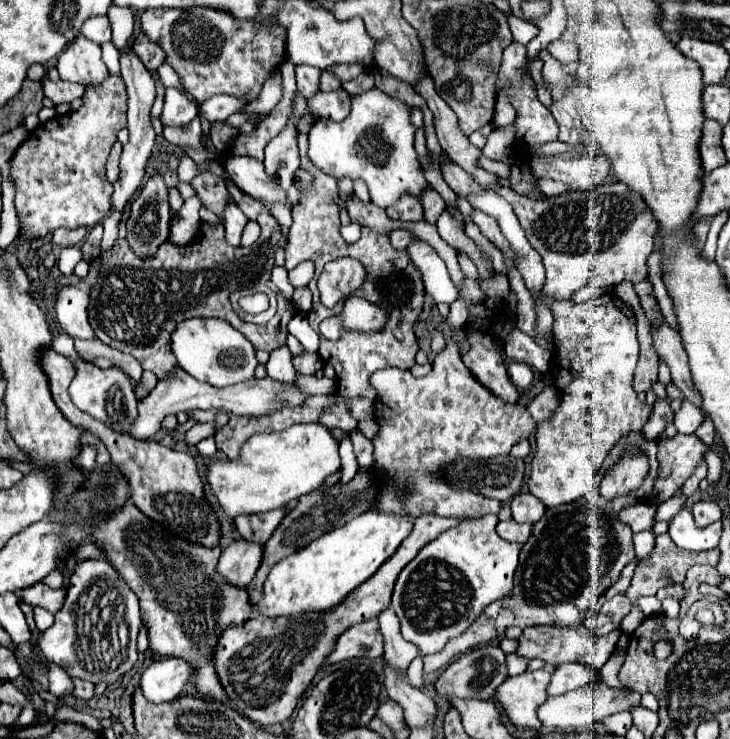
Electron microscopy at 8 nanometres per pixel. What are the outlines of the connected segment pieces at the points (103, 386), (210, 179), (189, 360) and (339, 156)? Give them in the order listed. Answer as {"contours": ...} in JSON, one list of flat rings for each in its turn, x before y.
{"contours":[[[74,362,78,368,78,374,74,378,74,382,70,384,70,396,72,402,86,414,94,416,96,420,104,422,108,428,120,432,120,434,128,434,130,426,134,424,134,418,138,418,138,400,134,394,134,386,132,380,118,368,96,368,88,362]],[[204,170,192,180,192,186,196,188,196,196,202,200,202,204,208,210,212,210,218,216,224,216,226,202,232,202,232,196,226,190,222,176,216,176,216,174]],[[190,318,186,322,180,322,170,338,170,346,182,370,186,370,200,382,218,388,250,380,258,366,254,346,248,342,248,338,228,322,216,318]],[[378,88,358,94,352,98,352,112,344,122,320,120,312,126,308,134,308,156,314,166,336,180,342,180,344,176,366,180,370,200,380,208,398,202,402,192,420,196,428,182,414,150,416,126,410,122,410,110,408,104,402,104,398,98,392,98]]]}

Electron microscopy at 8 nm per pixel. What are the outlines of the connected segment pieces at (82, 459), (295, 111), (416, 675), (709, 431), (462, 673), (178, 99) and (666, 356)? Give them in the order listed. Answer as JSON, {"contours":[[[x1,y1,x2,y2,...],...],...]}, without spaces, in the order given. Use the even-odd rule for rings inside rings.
{"contours":[[[84,446,82,452,78,454,78,462,76,462,80,468,84,470,92,470,94,464,96,464,96,448,94,446]],[[296,92,290,122,266,146,266,158,264,158,266,172,272,176,278,176,280,186,288,192,288,201,290,202,297,202,301,198,301,192,294,186,294,172,300,168,298,122,306,114,308,114,308,100]],[[417,656,409,665,407,669,409,682,417,687,423,688,426,685,423,679,423,661,422,657]],[[702,410,702,414,704,414,704,422,700,424,700,428,696,430,696,436,706,444,706,446,712,446,712,442,714,442,714,424,710,422,710,416]],[[484,644,478,646,466,654,462,654,456,662,452,662,436,682,436,692,440,696,458,696,458,698,478,698,478,700,490,700,494,696,494,690,508,678,506,668,506,654,500,646]],[[166,88,164,112,160,116,166,126,186,126,198,116,198,104,190,102,178,88]],[[666,322,658,328,652,328,652,336,654,336,654,348,658,352,658,356,666,362,666,366,672,372,672,382,684,392,684,396,696,404,702,410,702,396,698,394,694,382,692,382,692,374,686,362,686,350,682,350,682,340,678,336,678,332,674,332]]]}

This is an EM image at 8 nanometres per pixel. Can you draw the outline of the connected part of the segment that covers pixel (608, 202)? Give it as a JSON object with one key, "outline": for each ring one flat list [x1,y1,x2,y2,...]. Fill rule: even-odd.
{"outline":[[606,182,594,190,570,190,560,196,544,198,542,202,534,202,526,196,516,194,508,186,492,186,504,200,510,202,514,214,518,216,528,242,532,248,542,256,546,268,546,282,544,292,552,298,568,300,578,288,598,286,598,288,612,288,618,282,642,282,648,278,648,256,656,250,656,236,658,236,658,222,650,214,646,202,642,202,640,194,634,194,624,182]]}

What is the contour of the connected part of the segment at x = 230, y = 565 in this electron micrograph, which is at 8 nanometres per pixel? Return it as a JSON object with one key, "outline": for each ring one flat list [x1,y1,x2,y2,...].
{"outline":[[236,540,222,550,218,570,236,586,248,586,260,566,262,544,250,540]]}

